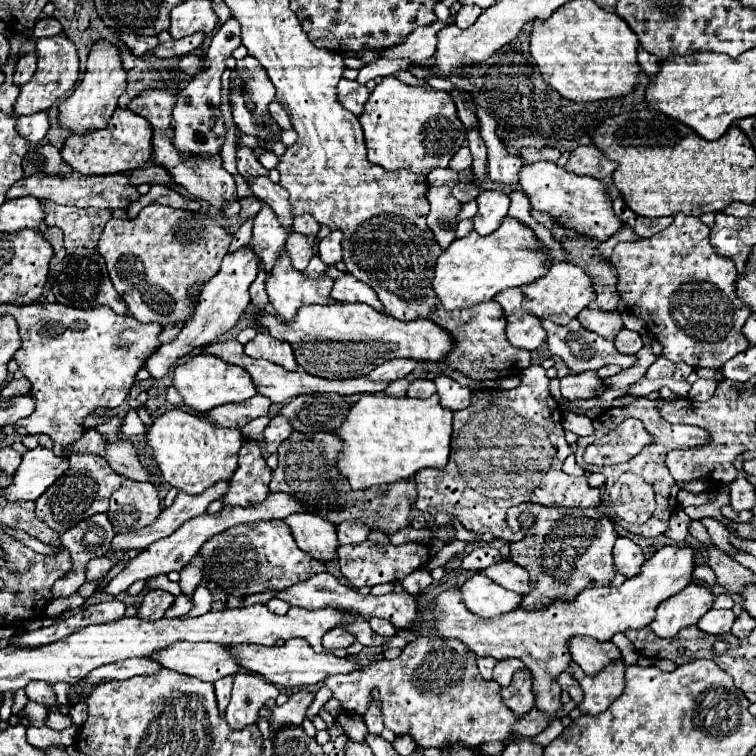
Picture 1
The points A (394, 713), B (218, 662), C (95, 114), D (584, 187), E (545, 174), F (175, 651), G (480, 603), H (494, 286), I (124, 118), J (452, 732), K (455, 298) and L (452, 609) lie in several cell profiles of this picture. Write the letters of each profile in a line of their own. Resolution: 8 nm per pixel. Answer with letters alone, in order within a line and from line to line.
A J
B F
C
D E
G
H K
I
L

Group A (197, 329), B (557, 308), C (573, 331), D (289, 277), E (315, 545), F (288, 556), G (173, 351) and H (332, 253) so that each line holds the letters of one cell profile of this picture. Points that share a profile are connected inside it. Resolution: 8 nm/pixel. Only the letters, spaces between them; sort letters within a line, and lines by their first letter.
A G
B
C
D
E
F
H

